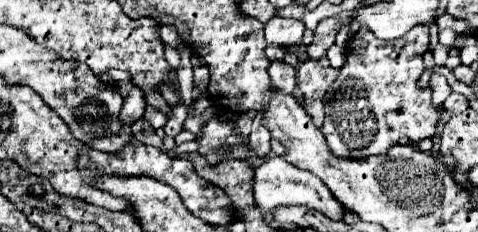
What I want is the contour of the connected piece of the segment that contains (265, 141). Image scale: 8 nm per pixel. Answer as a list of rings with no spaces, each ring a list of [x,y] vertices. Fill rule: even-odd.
[[[259,111],[253,119],[253,129],[251,129],[251,135],[249,135],[249,147],[253,149],[253,153],[257,157],[267,157],[271,147],[269,147],[269,131],[267,127],[261,123],[263,119],[263,111]]]

